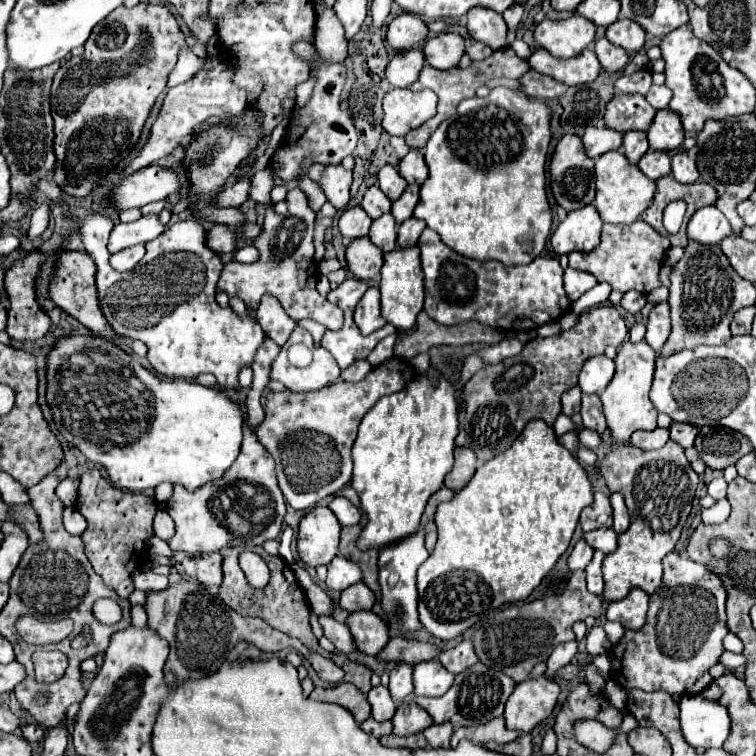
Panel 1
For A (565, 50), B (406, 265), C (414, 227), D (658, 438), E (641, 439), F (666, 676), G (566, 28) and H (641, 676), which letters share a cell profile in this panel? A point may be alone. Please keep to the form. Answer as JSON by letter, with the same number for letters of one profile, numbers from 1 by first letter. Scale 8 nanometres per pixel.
{"A":1,"B":2,"C":3,"D":4,"E":4,"F":5,"G":1,"H":5}

